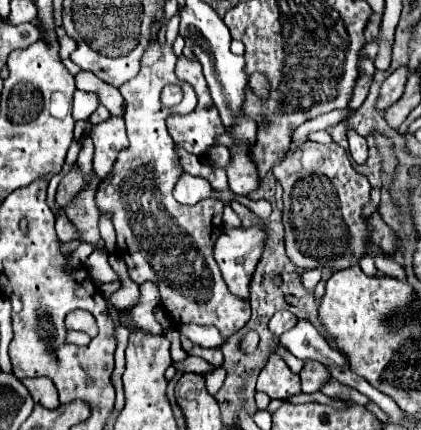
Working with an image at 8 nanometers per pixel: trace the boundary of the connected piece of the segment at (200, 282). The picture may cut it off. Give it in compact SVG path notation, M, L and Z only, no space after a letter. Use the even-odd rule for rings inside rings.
M163 17L151 29L151 41L141 57L139 73L119 87L127 105L125 123L129 149L125 149L125 153L117 159L113 177L101 183L95 201L101 213L113 213L113 225L117 231L115 253L125 261L131 281L137 285L143 285L145 281L157 285L161 307L173 325L213 325L223 337L231 337L247 325L251 309L247 301L237 301L237 297L229 293L213 257L215 241L223 231L223 223L213 223L215 201L205 199L197 205L181 205L173 197L175 181L183 169L179 165L173 139L167 133L165 119L171 113L191 113L197 107L197 95L189 83L175 75L177 55L171 45L161 45L157 39L161 25ZM169 83L177 83L183 89L183 101L173 107L165 107L159 99L161 89Z

